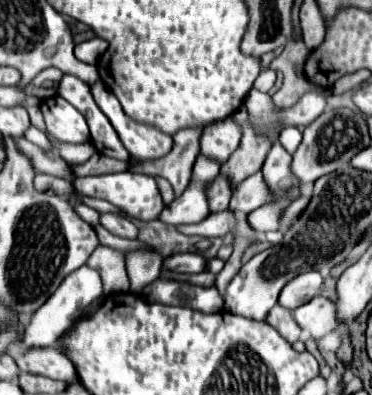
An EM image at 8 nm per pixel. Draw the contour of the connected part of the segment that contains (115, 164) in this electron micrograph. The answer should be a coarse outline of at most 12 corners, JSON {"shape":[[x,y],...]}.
{"shape":[[94,154],[86,164],[72,166],[80,176],[124,172],[128,162]]}

